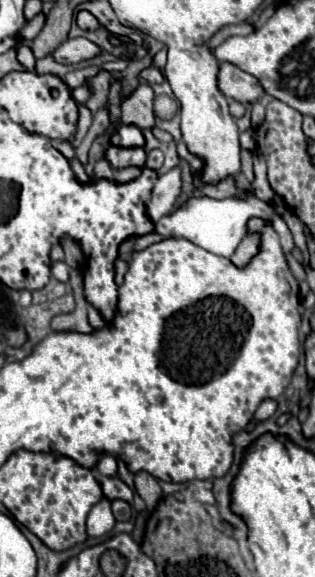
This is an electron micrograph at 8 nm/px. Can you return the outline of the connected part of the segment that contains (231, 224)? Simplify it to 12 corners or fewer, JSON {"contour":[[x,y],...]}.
{"contour":[[188,196],[162,218],[186,238],[230,258],[250,218],[274,222],[282,249],[292,234],[268,202]]}

